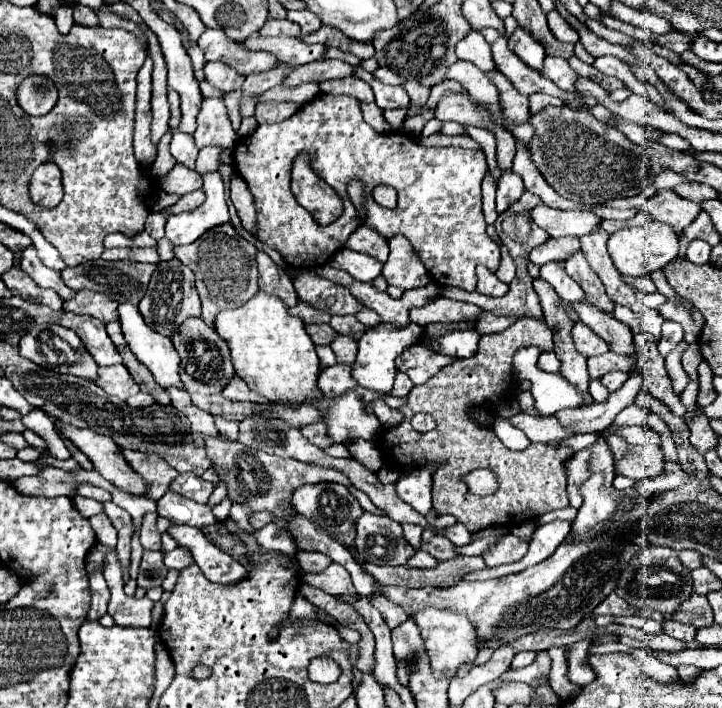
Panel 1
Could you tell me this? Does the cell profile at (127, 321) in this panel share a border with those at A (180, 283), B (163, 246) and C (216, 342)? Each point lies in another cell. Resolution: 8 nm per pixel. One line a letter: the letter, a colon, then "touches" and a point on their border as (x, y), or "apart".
A: touches (150, 326)
B: apart
C: touches (179, 359)

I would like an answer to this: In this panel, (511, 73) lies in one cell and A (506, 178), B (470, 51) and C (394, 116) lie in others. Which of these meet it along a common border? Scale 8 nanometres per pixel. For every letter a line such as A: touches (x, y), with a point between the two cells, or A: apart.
A: apart
B: touches (490, 48)
C: apart

